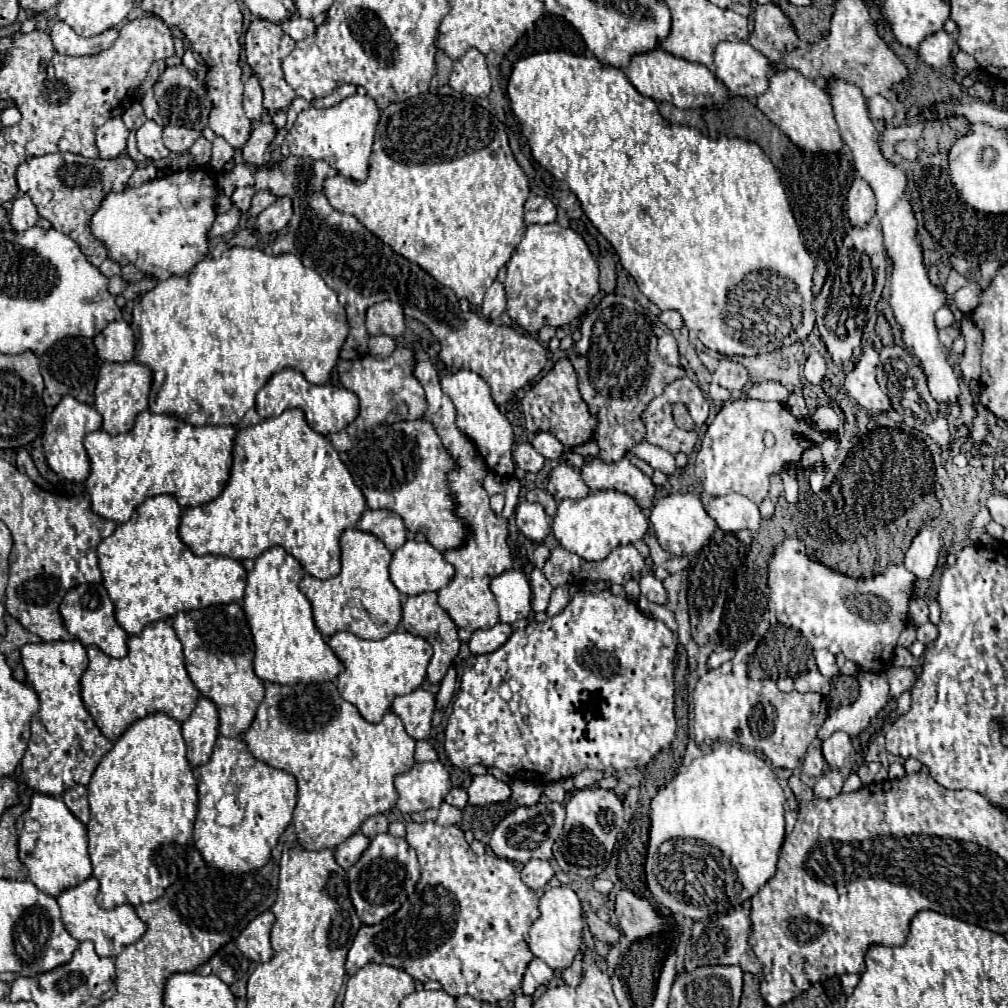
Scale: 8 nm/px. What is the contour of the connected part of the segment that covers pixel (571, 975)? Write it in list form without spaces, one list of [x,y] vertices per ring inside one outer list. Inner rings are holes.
[[[578,952],[576,960],[572,962],[572,966],[562,972],[562,980],[564,980],[568,986],[578,986],[578,984],[580,984],[580,976],[582,976],[582,966],[580,966],[580,964],[582,964],[582,952]]]

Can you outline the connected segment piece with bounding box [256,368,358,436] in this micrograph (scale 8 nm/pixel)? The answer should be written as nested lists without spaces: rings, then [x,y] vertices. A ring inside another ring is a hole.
[[[284,368],[276,372],[258,392],[256,412],[260,414],[260,418],[272,418],[272,416],[280,416],[282,410],[286,408],[300,408],[306,414],[306,420],[312,430],[316,430],[318,434],[330,436],[344,430],[350,422],[354,422],[354,418],[358,416],[358,396],[342,386],[310,384],[298,370]]]

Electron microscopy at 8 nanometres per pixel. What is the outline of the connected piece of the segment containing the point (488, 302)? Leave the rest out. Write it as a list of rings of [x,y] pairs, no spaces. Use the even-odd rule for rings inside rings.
[[[496,280],[484,296],[482,302],[482,314],[490,320],[496,320],[502,312],[506,310],[506,294],[504,294],[504,284],[500,280]]]

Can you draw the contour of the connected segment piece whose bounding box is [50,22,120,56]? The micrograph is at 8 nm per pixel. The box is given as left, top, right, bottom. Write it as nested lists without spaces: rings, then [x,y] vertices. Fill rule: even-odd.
[[[56,22],[50,30],[50,36],[52,36],[52,44],[54,48],[60,52],[60,54],[68,54],[68,56],[86,56],[86,54],[98,54],[106,48],[110,48],[116,38],[118,38],[120,30],[116,28],[110,28],[98,36],[92,36],[92,38],[84,38],[84,36],[78,36],[68,24],[64,22]]]

